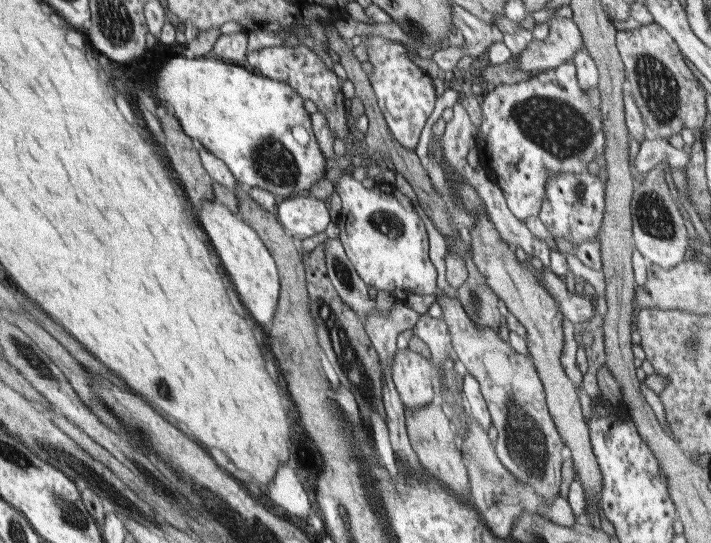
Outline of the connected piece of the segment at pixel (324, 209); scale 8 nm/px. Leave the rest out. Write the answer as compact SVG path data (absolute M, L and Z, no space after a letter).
M308 193L285 198L276 216L297 242L324 231L331 222L328 202Z

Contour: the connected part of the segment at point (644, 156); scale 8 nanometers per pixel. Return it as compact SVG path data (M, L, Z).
M646 138L640 143L640 150L634 158L634 166L636 171L645 175L660 162L668 163L671 168L684 168L690 160L692 160L691 154L673 148L669 142Z

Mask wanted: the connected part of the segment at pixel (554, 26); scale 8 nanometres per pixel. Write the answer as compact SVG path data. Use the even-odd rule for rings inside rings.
M551 17L548 21L550 24L550 32L544 39L533 39L529 42L529 45L522 50L521 54L516 56L516 64L512 70L524 69L524 70L548 70L555 69L564 62L570 60L576 55L576 52L583 46L583 38L581 35L581 29L579 29L575 22L569 18Z

